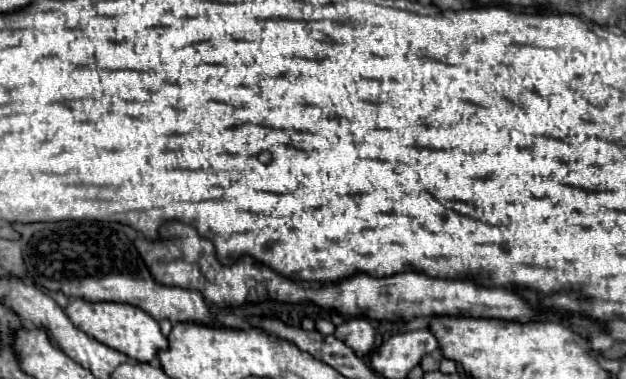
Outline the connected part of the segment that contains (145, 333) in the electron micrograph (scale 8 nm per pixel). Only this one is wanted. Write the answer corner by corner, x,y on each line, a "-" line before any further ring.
70,299
68,307
66,307
66,315
88,337
92,337
92,339
96,339
96,341
140,361
140,363
150,363
160,351
168,349
168,339
162,335
158,321
152,319
142,309
132,307
132,305
88,303
84,299

